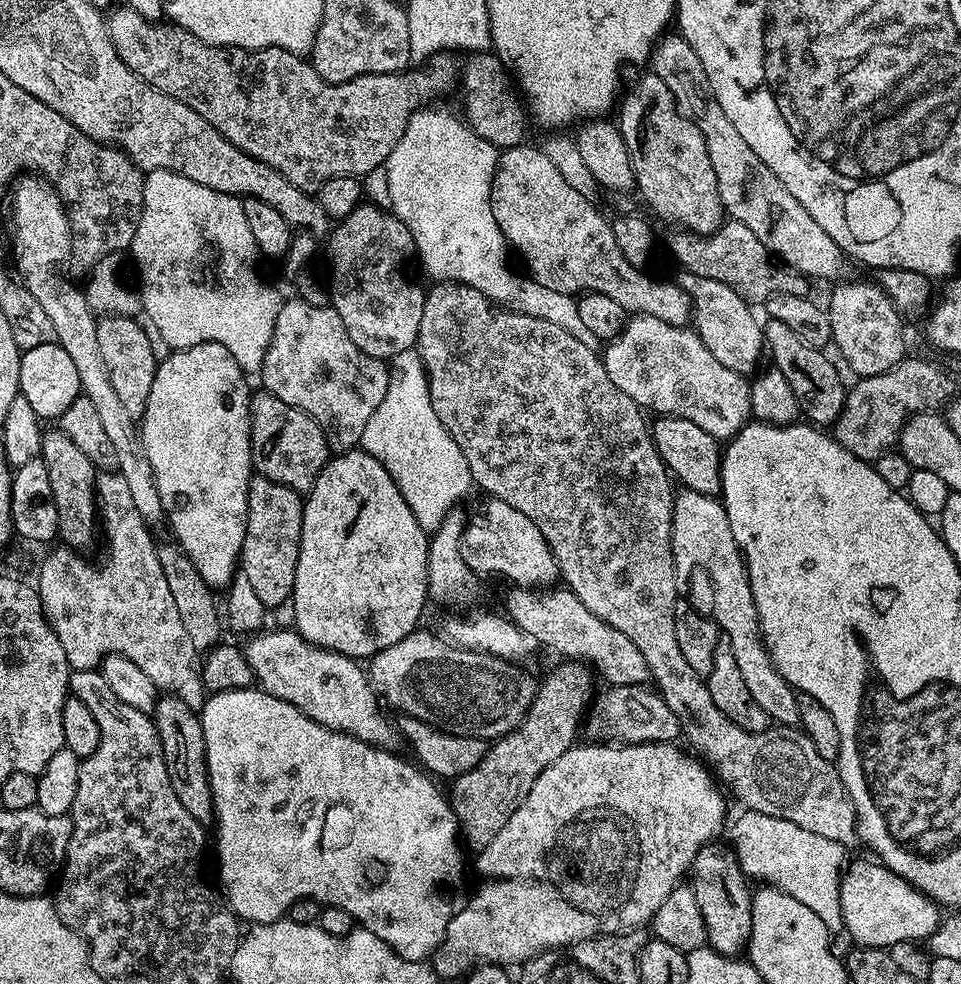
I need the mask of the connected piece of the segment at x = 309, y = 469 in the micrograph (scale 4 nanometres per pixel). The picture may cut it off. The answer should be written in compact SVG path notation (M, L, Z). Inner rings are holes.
M260 390L252 397L252 467L259 475L270 478L282 486L290 486L295 492L311 492L318 474L330 459L328 438L324 430L314 419L302 410L282 402L274 394Z

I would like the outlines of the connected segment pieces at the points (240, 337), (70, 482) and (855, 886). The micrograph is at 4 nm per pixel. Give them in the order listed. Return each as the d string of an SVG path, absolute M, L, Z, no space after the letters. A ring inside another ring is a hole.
M159 168L147 173L144 178L144 209L132 239L130 255L136 259L136 268L140 271L139 296L172 296L170 300L150 298L142 305L142 312L148 315L147 323L154 332L156 327L155 335L160 335L169 344L169 349L218 342L234 354L245 374L259 373L266 350L274 338L282 296L256 273L258 253L241 197L210 190L210 186L190 182L190 178L170 170Z
M45 434L42 438L40 456L50 474L50 486L54 489L54 504L58 506L59 539L67 547L85 550L96 540L96 516L98 520L98 497L95 464L78 450L78 445L62 434Z
M875 859L856 860L845 867L840 878L843 931L861 948L891 949L898 942L924 942L928 936L930 901L908 880L894 874Z

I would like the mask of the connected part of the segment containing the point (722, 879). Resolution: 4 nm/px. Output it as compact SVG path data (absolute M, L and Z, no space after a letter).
M713 842L698 850L690 869L690 883L702 909L702 922L706 922L707 947L723 956L739 957L747 949L752 933L753 889L748 888L750 880L740 868L736 849L720 843Z

